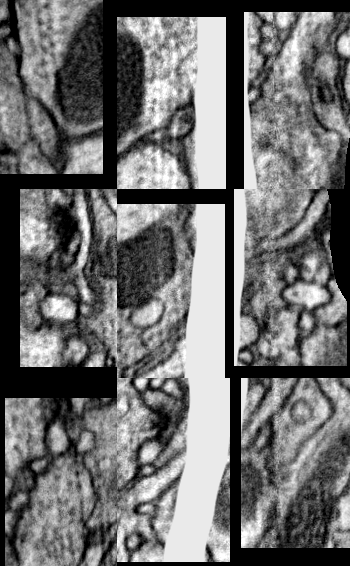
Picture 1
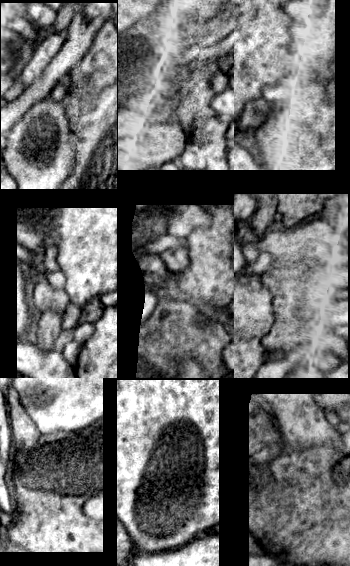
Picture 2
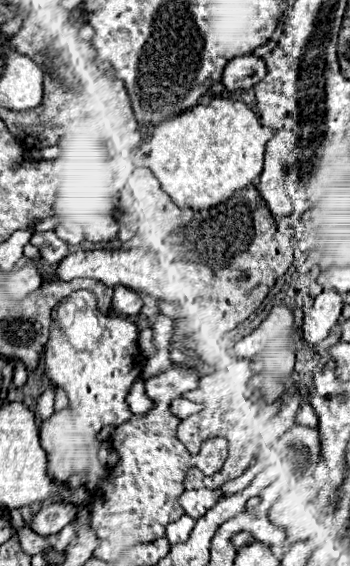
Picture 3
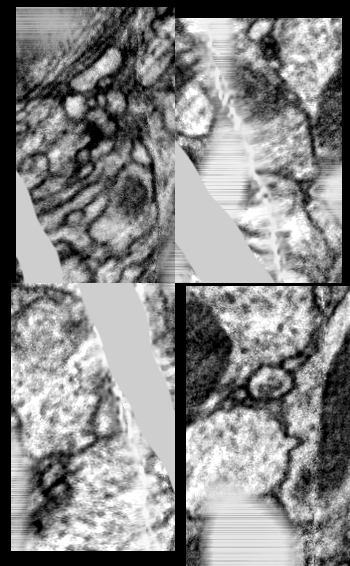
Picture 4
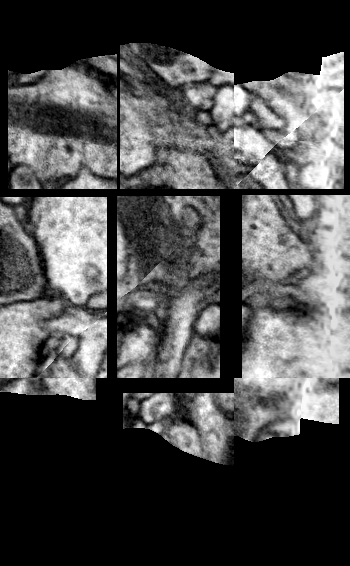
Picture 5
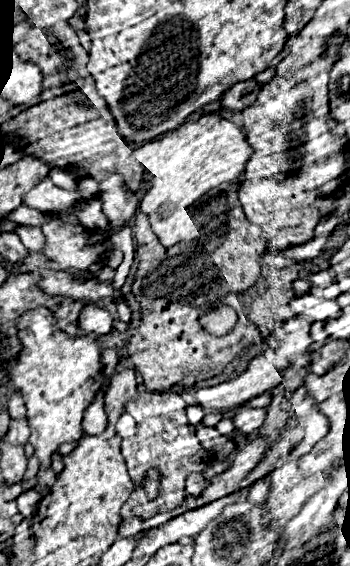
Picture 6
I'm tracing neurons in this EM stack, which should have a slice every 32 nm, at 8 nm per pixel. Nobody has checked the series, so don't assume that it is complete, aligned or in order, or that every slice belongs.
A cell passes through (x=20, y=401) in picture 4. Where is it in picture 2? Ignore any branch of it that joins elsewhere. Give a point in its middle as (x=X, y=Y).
(x=94, y=238)

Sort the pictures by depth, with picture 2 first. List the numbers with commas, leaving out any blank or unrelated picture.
2, 1, 6, 5, 3, 4

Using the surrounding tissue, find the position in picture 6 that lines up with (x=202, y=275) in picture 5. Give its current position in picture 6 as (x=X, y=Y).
(x=143, y=308)

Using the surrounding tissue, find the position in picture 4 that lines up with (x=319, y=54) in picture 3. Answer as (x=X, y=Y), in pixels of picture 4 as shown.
(x=348, y=372)

